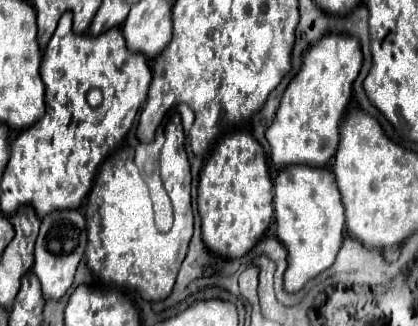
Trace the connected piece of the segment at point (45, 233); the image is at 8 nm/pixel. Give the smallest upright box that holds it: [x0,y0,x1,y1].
[33,210,87,300]

